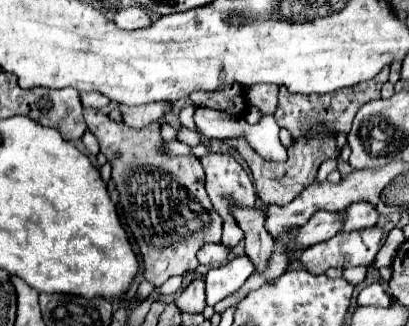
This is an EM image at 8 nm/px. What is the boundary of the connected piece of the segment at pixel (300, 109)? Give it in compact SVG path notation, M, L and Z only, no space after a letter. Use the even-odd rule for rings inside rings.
M385 67L375 79L371 81L365 81L361 83L359 87L349 87L345 91L339 91L337 95L335 93L325 93L325 95L297 95L297 93L289 93L285 87L279 89L279 105L277 105L277 111L275 111L275 119L281 127L285 127L291 137L301 137L301 135L311 135L311 133L349 133L351 129L351 121L357 113L357 109L371 101L371 99L379 99L379 89L383 83L387 83L389 79L389 69Z

